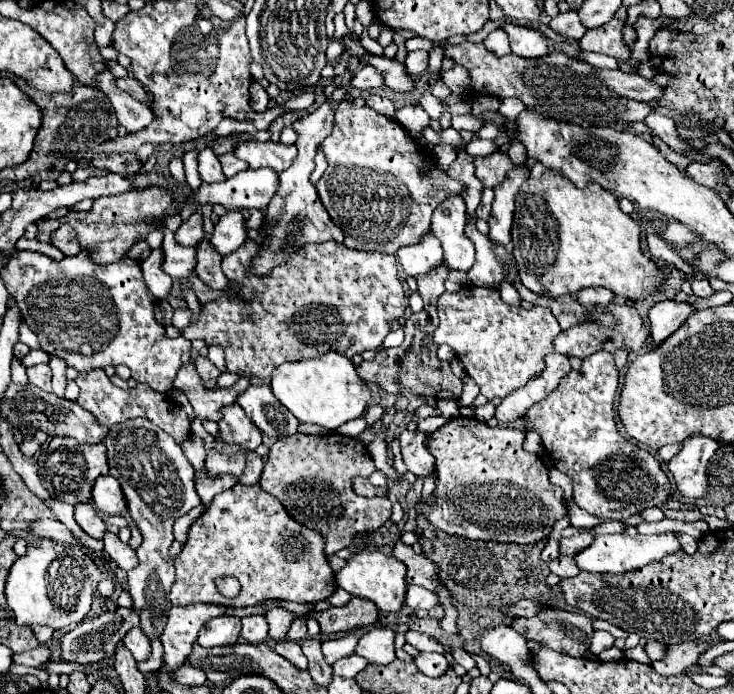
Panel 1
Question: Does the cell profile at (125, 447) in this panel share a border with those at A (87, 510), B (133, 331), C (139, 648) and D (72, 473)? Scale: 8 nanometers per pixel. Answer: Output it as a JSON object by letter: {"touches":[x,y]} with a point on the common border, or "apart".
{"A":"apart","B":"apart","C":{"touches":[144,633]},"D":{"touches":[106,458]}}

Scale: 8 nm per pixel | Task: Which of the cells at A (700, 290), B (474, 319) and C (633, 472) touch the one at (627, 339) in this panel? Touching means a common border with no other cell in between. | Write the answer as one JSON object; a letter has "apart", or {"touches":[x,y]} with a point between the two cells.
{"A":"apart","B":{"touches":[554,338]},"C":{"touches":[597,351]}}

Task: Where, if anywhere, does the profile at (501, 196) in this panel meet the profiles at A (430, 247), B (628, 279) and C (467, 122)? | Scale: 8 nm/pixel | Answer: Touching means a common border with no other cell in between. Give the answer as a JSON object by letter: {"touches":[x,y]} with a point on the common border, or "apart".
{"A":"apart","B":{"touches":[513,219]},"C":"apart"}

